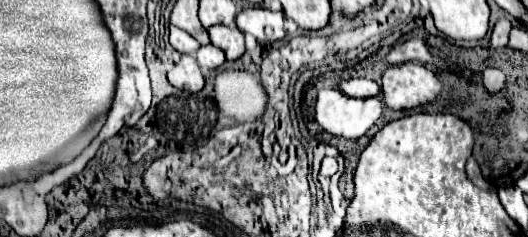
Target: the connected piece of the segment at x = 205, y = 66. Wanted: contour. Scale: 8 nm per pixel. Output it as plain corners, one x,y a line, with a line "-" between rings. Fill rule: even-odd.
207,44
197,50
197,62
199,62
201,70
205,70
205,72
215,70
225,62
225,54
219,48
215,48
213,44

